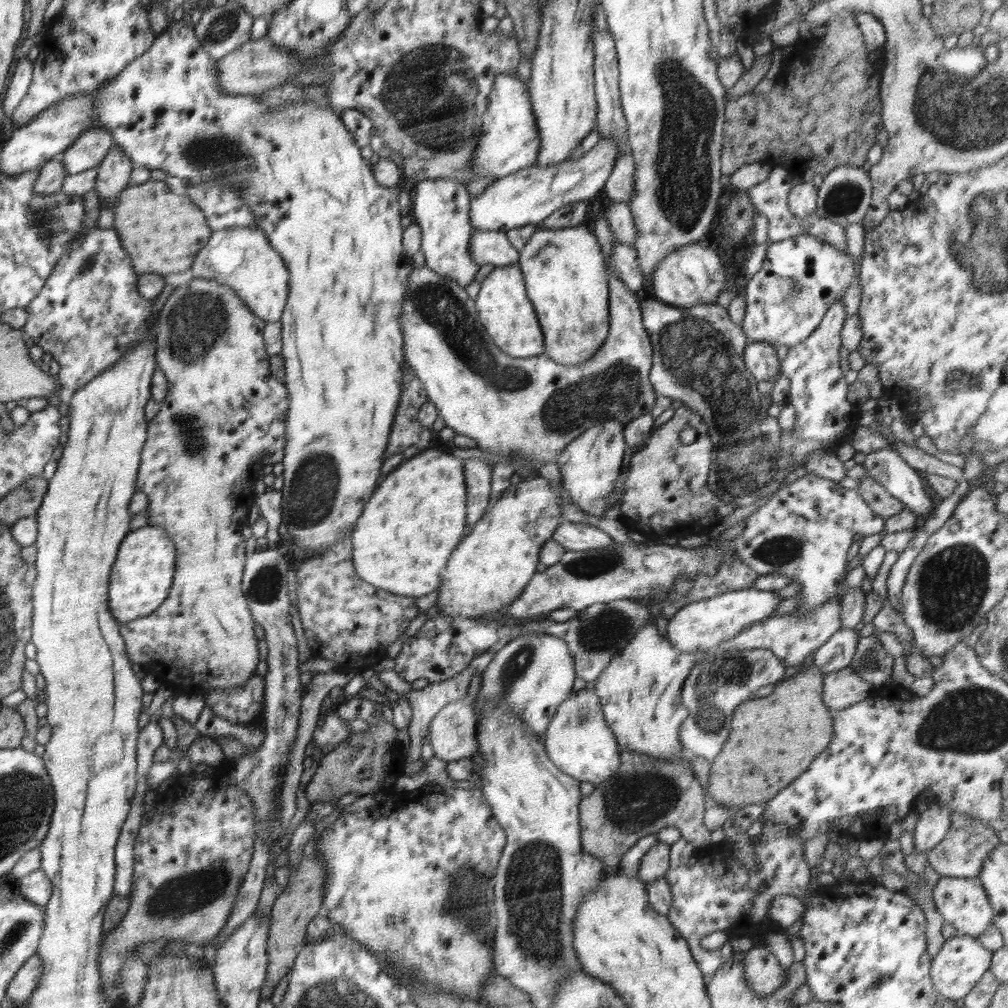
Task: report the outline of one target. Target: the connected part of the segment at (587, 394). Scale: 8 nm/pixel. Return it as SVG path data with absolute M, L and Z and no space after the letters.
M426 264L420 267L412 267L410 277L408 277L408 282L405 285L404 301L402 301L402 311L400 311L400 328L402 328L402 334L404 334L405 361L410 365L410 368L412 368L416 373L416 376L422 382L429 401L436 407L436 410L442 420L444 420L445 425L455 429L457 434L463 434L464 436L473 438L477 441L478 448L482 451L489 451L492 455L503 452L509 456L514 452L520 452L524 455L524 458L519 458L517 462L514 463L513 467L517 468L518 465L532 465L530 464L531 460L555 462L557 455L562 452L562 449L564 449L570 441L576 439L578 435L594 425L616 419L616 421L622 423L622 426L626 426L626 423L632 421L633 418L644 413L650 413L655 406L655 402L660 401L661 399L659 395L656 394L649 380L652 366L652 346L648 333L642 324L640 299L634 292L630 292L630 290L624 286L624 282L622 282L620 278L614 276L614 272L607 270L607 274L609 288L608 336L606 337L604 344L598 349L598 352L590 358L590 360L586 360L586 362L580 363L579 365L562 365L546 356L545 352L536 355L535 357L528 358L516 358L503 353L488 336L484 325L479 322L475 302L468 297L465 287L458 285L456 280L450 277L444 277L444 275L435 273Z

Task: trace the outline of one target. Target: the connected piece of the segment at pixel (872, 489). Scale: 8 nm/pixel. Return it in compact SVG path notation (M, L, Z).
M869 476L859 480L858 495L878 516L886 520L905 510L904 504L900 500L891 496L878 482L875 482Z

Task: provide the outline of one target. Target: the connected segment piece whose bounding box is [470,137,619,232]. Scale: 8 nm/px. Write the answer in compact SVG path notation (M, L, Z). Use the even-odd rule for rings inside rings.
M599 138L598 142L578 160L566 159L555 165L532 165L509 174L507 177L497 178L496 182L492 182L480 196L471 198L470 200L470 225L474 229L482 229L482 231L499 230L506 232L524 225L538 225L548 218L555 210L570 204L571 202L588 201L594 197L600 190L604 190L604 185L614 169L616 157L619 151L616 150L616 142L614 138Z

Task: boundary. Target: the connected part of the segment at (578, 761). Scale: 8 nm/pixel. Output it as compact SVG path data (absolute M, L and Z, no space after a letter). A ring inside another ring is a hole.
M587 687L573 691L558 705L544 737L549 759L564 773L579 781L603 783L618 771L620 750L616 738L608 728L600 699Z

